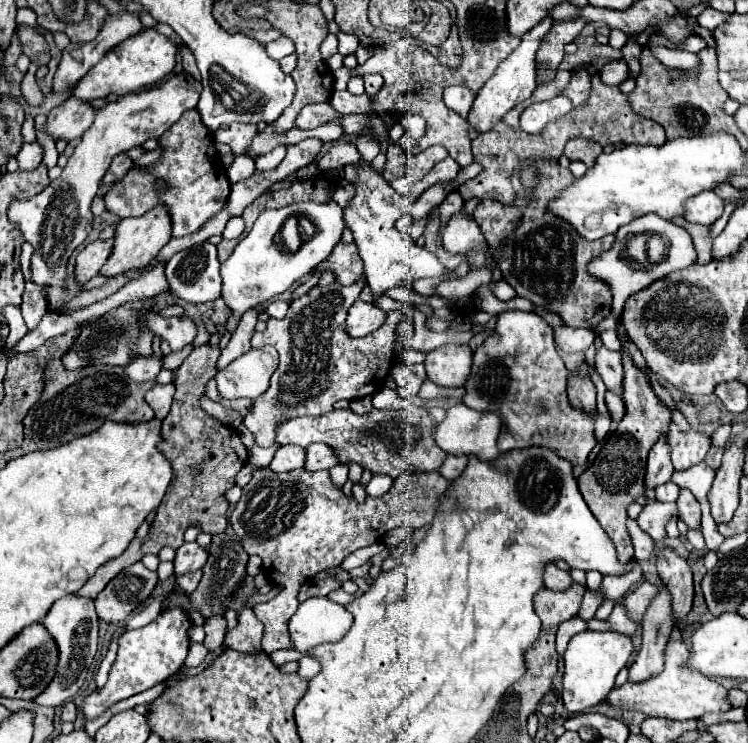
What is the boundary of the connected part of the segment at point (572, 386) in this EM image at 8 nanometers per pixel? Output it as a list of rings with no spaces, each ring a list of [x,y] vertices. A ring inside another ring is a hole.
[[[578,373],[568,375],[568,399],[574,407],[594,409],[596,407],[596,387],[590,377]]]

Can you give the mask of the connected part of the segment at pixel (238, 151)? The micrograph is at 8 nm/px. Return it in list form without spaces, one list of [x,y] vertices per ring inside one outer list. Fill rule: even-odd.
[[[234,123],[228,129],[218,129],[214,133],[214,139],[230,145],[232,151],[234,151],[234,155],[242,155],[242,153],[246,153],[246,149],[248,149],[250,141],[254,139],[256,131],[258,131],[256,125],[250,125],[250,123]]]

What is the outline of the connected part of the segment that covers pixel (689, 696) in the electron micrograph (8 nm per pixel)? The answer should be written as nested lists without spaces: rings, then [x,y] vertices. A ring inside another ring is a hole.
[[[668,643],[666,647],[666,665],[660,675],[654,675],[648,681],[642,683],[624,683],[618,689],[612,689],[608,695],[608,701],[616,707],[624,709],[636,709],[642,711],[648,717],[666,717],[674,721],[686,721],[686,719],[700,719],[706,713],[724,713],[730,711],[732,705],[728,701],[728,689],[724,689],[718,681],[708,679],[700,673],[682,669],[680,663],[686,663],[688,653],[686,653],[684,643]]]

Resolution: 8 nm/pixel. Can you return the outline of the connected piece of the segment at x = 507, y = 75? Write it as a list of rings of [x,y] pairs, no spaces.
[[[546,17],[546,19],[540,21],[540,25],[526,31],[522,35],[520,47],[514,49],[514,53],[510,53],[504,61],[500,61],[498,69],[484,83],[484,87],[478,91],[478,95],[474,99],[474,105],[470,109],[470,115],[468,115],[468,123],[476,131],[480,131],[480,133],[490,131],[504,117],[504,113],[508,113],[514,105],[522,103],[524,99],[528,99],[532,95],[532,91],[536,89],[536,51],[538,51],[540,41],[544,39],[544,35],[548,33],[550,27],[552,27],[552,19]]]

